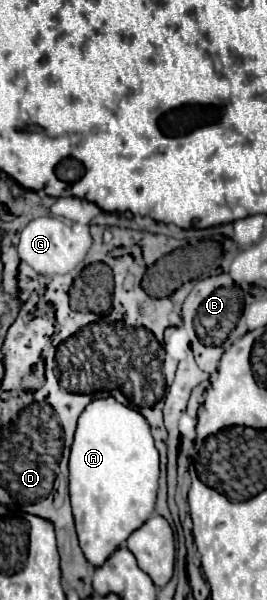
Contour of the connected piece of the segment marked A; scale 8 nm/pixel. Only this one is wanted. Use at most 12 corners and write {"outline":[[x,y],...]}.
{"outline":[[114,397],[78,417],[70,499],[102,565],[152,513],[158,449]]}

